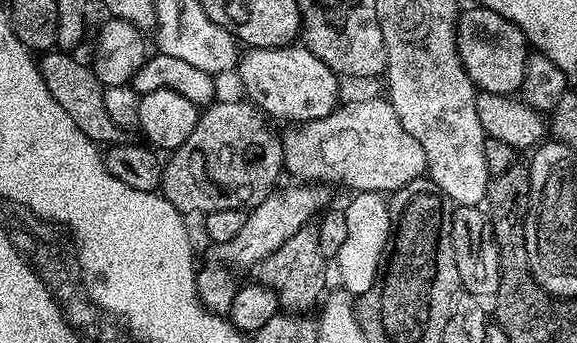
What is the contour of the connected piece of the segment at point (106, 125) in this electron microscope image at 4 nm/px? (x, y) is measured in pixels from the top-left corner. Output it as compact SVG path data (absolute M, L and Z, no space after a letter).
M53 49L39 56L38 66L44 75L46 89L50 89L54 101L58 101L58 105L62 105L66 113L76 118L78 129L82 129L82 133L86 133L97 145L115 145L121 142L121 128L112 123L106 111L106 102L103 100L104 84L87 62L79 63L72 55L75 54Z

